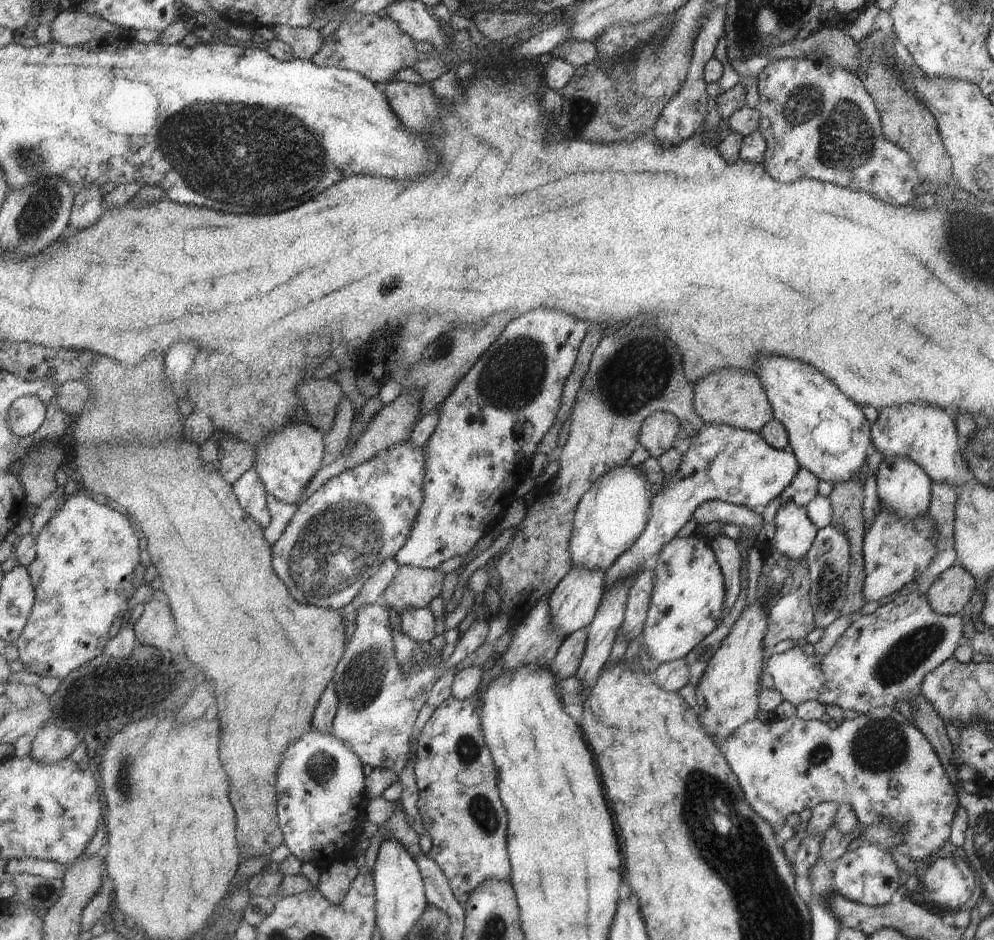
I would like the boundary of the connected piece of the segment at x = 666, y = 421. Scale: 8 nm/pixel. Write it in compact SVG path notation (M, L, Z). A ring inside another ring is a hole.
M657 411L643 423L640 444L653 456L659 458L673 448L683 421L669 411Z

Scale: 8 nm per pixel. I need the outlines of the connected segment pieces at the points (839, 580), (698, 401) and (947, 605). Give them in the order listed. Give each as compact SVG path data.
M831 525L816 529L816 533L806 552L808 576L808 601L814 610L815 628L825 626L839 617L846 595L846 580L848 577L849 551L846 536L837 527Z
M734 368L719 369L696 380L694 407L703 423L724 424L741 430L759 432L772 418L772 408L759 379L751 373Z
M961 564L940 572L926 590L926 599L938 615L957 614L973 598L976 582Z

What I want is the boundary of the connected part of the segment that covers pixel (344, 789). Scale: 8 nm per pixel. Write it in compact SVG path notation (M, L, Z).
M311 728L308 733L303 735L300 739L294 742L293 745L290 745L290 748L286 750L286 753L283 755L282 764L278 770L278 818L281 822L282 831L286 836L285 844L290 849L290 852L297 856L299 860L303 862L309 862L310 860L319 860L325 856L325 850L333 850L335 853L337 850L339 852L347 852L347 850L353 851L353 842L361 836L363 832L363 824L366 821L366 812L369 800L366 797L365 790L365 774L363 774L363 763L362 759L359 758L358 754L355 754L355 751L349 746L349 744L340 739L338 736L335 736L331 733L324 733L315 728Z

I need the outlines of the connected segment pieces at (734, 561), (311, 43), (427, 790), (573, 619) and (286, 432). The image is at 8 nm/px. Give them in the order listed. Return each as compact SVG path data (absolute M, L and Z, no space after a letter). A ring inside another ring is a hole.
M716 534L708 546L714 553L714 558L718 561L721 567L722 577L724 578L723 588L725 589L725 596L723 596L723 610L721 616L717 620L716 627L722 621L723 616L729 613L729 607L737 598L740 591L739 570L740 570L740 555L737 549L735 540L722 535Z
M279 25L272 28L276 38L285 41L293 47L297 59L311 60L322 49L324 37L319 29L313 28L293 28Z
M449 697L425 723L417 738L413 772L421 792L421 818L431 826L433 847L427 856L443 869L455 898L465 906L479 886L490 879L511 880L507 850L509 816L499 798L497 768L486 743L481 714L470 700Z
M575 567L570 569L567 576L549 596L550 624L565 639L594 621L606 592L605 577L605 571L588 571Z
M295 420L278 431L271 431L262 440L255 456L255 469L264 480L268 492L277 500L299 506L311 478L326 464L326 455L323 432L309 423Z

